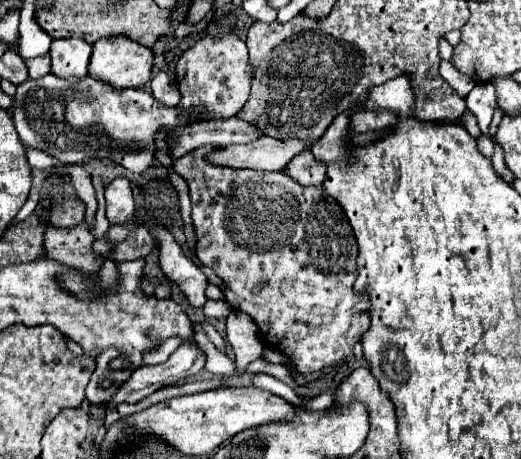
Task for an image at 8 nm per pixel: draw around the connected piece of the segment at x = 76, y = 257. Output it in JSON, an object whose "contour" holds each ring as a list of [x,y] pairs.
{"contour":[[[87,223],[71,229],[47,227],[43,235],[43,255],[45,259],[55,259],[65,265],[79,265],[79,269],[87,269],[87,245],[91,245],[93,235],[89,233]]]}

